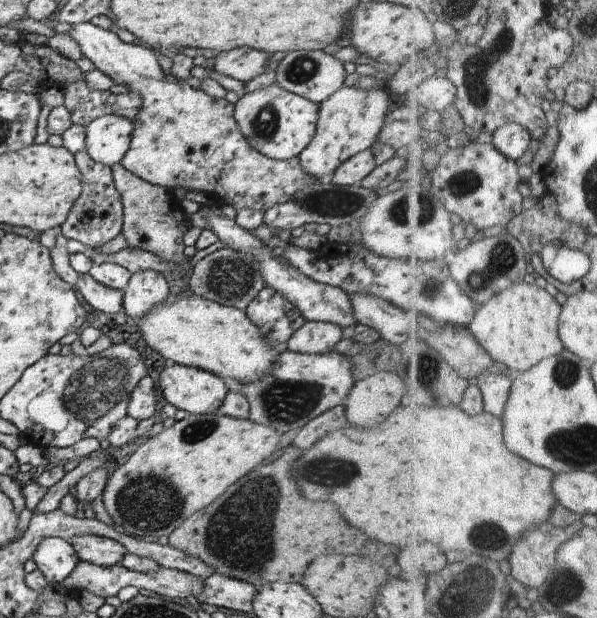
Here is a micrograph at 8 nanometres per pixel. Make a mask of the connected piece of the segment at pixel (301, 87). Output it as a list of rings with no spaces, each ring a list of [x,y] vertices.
[[[294,49],[290,51],[279,62],[275,73],[276,83],[278,85],[298,96],[310,99],[316,104],[320,104],[331,94],[340,90],[340,87],[344,84],[344,78],[347,75],[346,71],[344,71],[343,64],[332,55],[324,52],[323,49]]]

